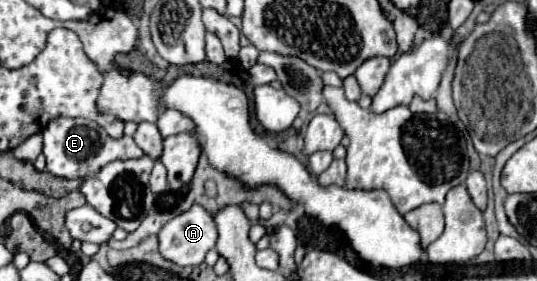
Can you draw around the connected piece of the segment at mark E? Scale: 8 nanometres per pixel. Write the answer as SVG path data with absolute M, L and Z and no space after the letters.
M55 117L41 131L43 135L43 153L47 157L47 171L57 177L67 179L85 179L95 177L99 169L111 161L127 161L145 155L131 137L111 139L107 131L89 119L71 119L71 117Z

